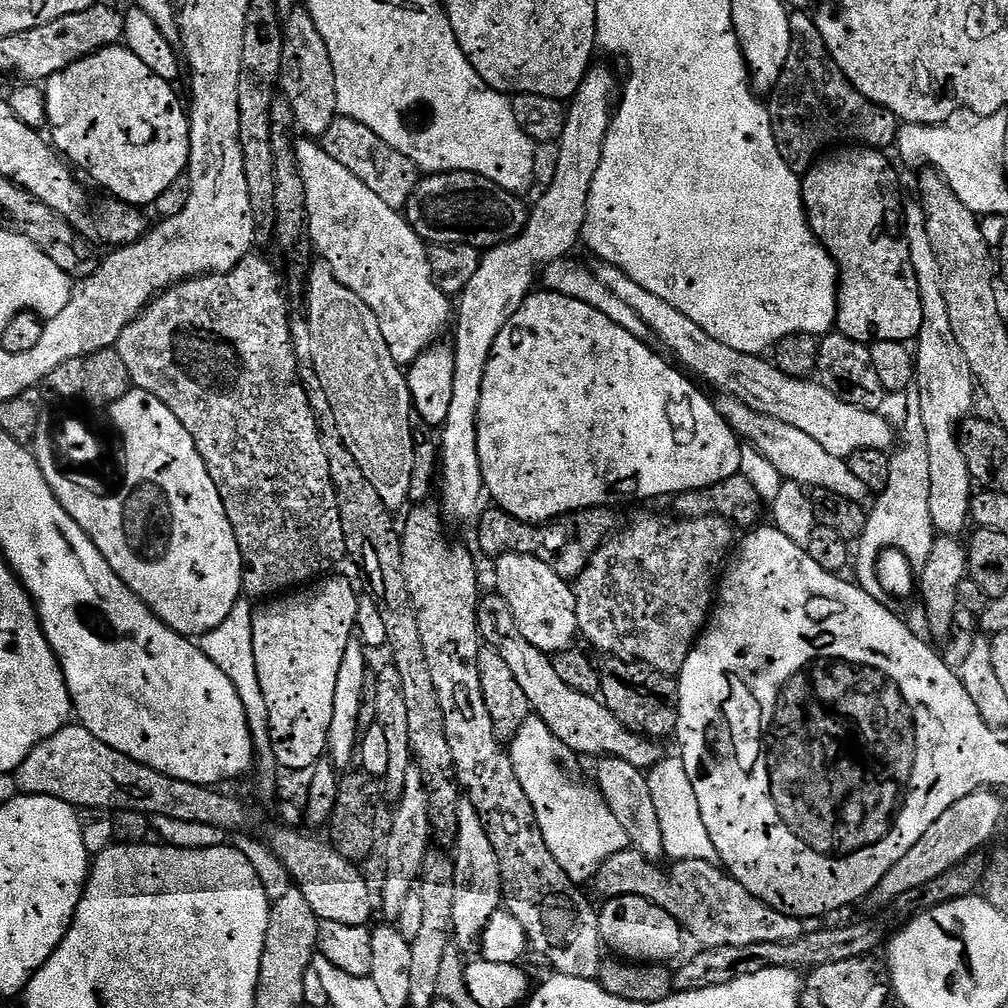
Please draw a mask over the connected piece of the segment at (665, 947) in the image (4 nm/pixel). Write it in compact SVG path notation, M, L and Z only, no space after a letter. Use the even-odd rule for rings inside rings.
M614 896L603 901L600 913L600 938L605 949L628 962L669 962L684 948L682 926L652 901L637 896Z

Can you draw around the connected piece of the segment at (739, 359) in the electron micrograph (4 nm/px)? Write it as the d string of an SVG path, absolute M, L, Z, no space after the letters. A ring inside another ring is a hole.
M597 263L594 271L598 282L602 282L602 286L610 290L610 294L622 298L622 302L626 302L626 306L630 306L630 310L634 310L634 314L638 314L642 322L646 322L649 333L653 337L657 336L676 355L675 363L685 373L691 374L697 381L705 380L710 387L717 388L717 393L730 395L758 414L766 414L770 418L776 418L778 422L784 422L786 426L794 426L795 429L810 434L810 438L814 438L818 446L835 456L847 458L853 456L859 448L873 448L884 452L893 447L894 428L892 430L880 417L882 415L879 411L860 409L840 401L815 379L788 376L763 355L751 356L745 352L730 350L730 346L722 346L722 342L710 338L710 334L706 334L706 330L702 330L698 322L690 322L686 314L674 310L670 302L662 302L658 294L642 290L642 286L634 282L634 278L612 264Z

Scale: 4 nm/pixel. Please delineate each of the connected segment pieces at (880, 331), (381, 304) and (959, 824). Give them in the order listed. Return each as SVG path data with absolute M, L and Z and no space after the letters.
M844 146L839 150L829 151L821 155L813 163L807 172L803 173L800 193L804 199L804 215L808 218L808 227L811 228L813 236L819 240L822 247L832 255L832 261L836 264L838 273L838 287L836 289L836 322L838 332L854 342L867 346L878 342L912 342L919 336L922 330L922 302L916 277L910 271L908 263L908 250L902 239L902 200L896 197L896 180L892 177L892 168L883 151L867 146Z
M312 138L297 139L294 144L296 161L300 167L302 174L302 182L306 186L306 202L304 203L304 211L306 213L306 236L316 247L316 252L321 261L327 264L329 271L332 272L334 278L346 286L350 290L354 290L354 294L358 294L358 298L362 298L362 302L366 302L366 306L370 306L370 310L374 310L374 318L378 318L378 322L382 326L382 338L386 338L386 346L390 350L390 358L394 358L394 362L401 366L411 366L415 360L425 352L426 349L432 347L436 336L444 327L449 327L450 321L454 316L453 301L442 290L438 290L438 286L434 286L432 275L430 274L430 266L428 262L428 248L425 241L420 239L420 235L408 225L407 219L397 209L386 206L386 202L382 202L382 198L378 198L378 194L374 194L374 190L370 190L370 186L362 186L362 182L358 182L358 178L354 178L354 174L350 174L350 170L346 170L346 166L339 165L334 162L334 158L330 158L330 154L326 154L324 148Z
M981 790L954 802L954 806L950 806L950 810L946 810L946 814L942 814L942 818L938 818L938 822L934 822L934 826L930 826L930 830L926 830L926 834L922 834L922 838L894 862L894 866L890 866L875 890L875 899L894 902L902 894L918 890L918 886L924 886L930 878L936 878L958 861L965 860L972 852L981 851L1004 816L1004 804L995 795L999 796L995 791Z

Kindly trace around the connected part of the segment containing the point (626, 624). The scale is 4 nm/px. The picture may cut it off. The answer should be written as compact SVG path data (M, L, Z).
M640 512L622 528L613 531L574 581L579 635L585 636L598 651L608 652L604 654L609 657L649 664L665 676L675 677L714 607L714 593L722 569L734 548L733 525L720 516L685 520L672 514L659 516L656 512Z

